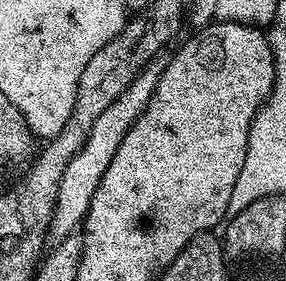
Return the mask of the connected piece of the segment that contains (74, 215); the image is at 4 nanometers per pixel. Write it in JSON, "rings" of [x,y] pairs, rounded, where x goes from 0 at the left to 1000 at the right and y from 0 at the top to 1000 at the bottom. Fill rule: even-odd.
{"rings":[[[545,203],[500,242],[500,256],[325,431],[325,452],[304,466],[304,498],[283,516],[283,530],[248,573],[227,587],[227,616],[213,630],[213,658],[199,673],[192,705],[192,754],[178,776],[171,836],[182,854],[203,858],[252,833],[287,797],[304,765],[304,747],[325,708],[325,687],[339,680],[339,658],[353,651],[353,630],[367,623],[367,601],[381,601],[381,573],[409,544],[423,502],[437,495],[437,473],[493,416],[507,374],[521,367],[521,345],[535,345],[535,317],[549,317],[549,288],[563,260],[584,242],[584,210]]]}

